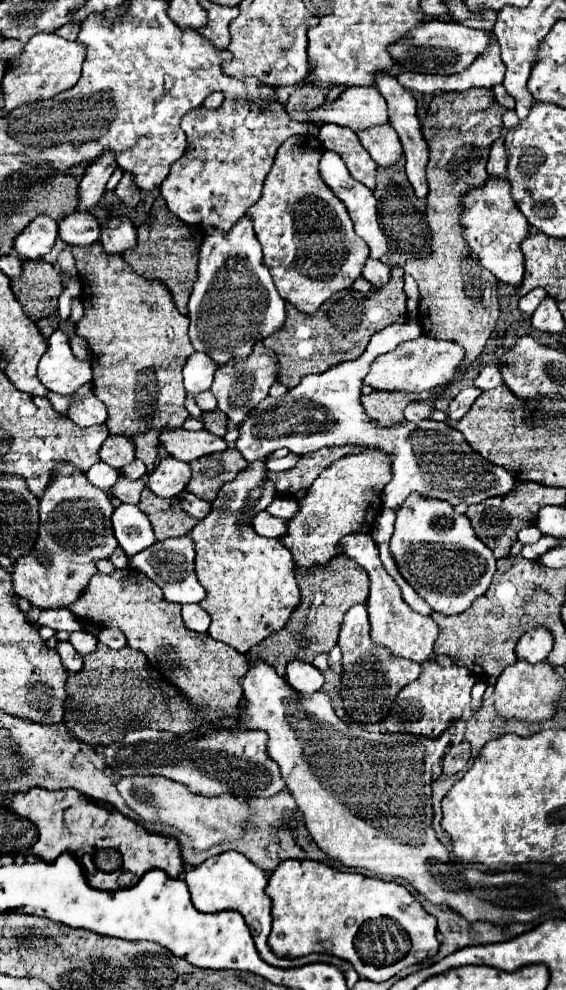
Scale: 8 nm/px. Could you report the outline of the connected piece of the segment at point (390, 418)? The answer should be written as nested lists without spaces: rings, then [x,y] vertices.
[[[372,391],[370,395],[362,395],[360,401],[372,421],[376,421],[382,427],[400,425],[404,421],[404,409],[408,403],[424,401],[430,397],[436,397],[438,391],[426,391],[426,393],[386,393],[386,391]]]

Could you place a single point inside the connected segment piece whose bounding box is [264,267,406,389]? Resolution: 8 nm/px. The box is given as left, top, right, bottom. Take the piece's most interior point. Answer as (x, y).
(340, 331)

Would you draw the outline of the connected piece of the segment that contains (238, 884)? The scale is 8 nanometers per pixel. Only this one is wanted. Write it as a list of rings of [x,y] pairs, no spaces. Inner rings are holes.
[[[224,851],[222,855],[210,857],[204,863],[200,863],[198,867],[186,871],[184,877],[190,895],[192,895],[192,903],[198,911],[202,913],[214,913],[214,911],[226,911],[226,909],[234,909],[238,913],[242,913],[242,917],[246,919],[246,925],[250,927],[250,933],[254,937],[256,949],[260,953],[260,957],[274,965],[274,967],[282,967],[282,969],[290,969],[290,967],[302,967],[306,963],[310,963],[308,955],[306,957],[298,957],[298,959],[288,959],[288,957],[276,957],[272,953],[272,949],[268,947],[268,931],[272,929],[272,915],[270,915],[270,897],[264,893],[264,887],[268,885],[268,877],[266,873],[254,865],[248,857],[244,857],[238,851]]]

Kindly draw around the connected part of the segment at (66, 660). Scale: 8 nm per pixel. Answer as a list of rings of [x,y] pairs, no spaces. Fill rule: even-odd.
[[[64,641],[58,643],[56,651],[60,653],[62,663],[66,665],[66,669],[68,669],[70,673],[78,673],[78,671],[82,669],[82,655],[80,655],[70,643],[64,643]]]

